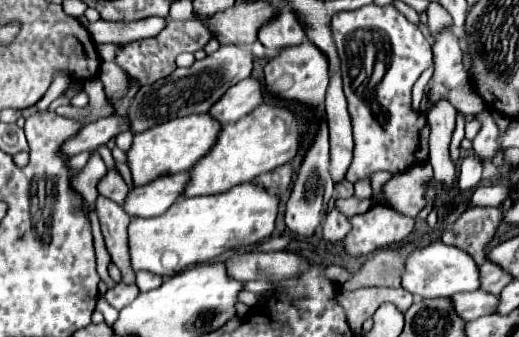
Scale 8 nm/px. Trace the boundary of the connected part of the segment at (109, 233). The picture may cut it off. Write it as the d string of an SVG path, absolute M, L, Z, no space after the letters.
M106 196L96 198L94 210L100 220L102 234L106 240L106 248L112 256L112 262L122 272L122 282L134 282L134 274L126 270L126 226L130 224L130 216Z

